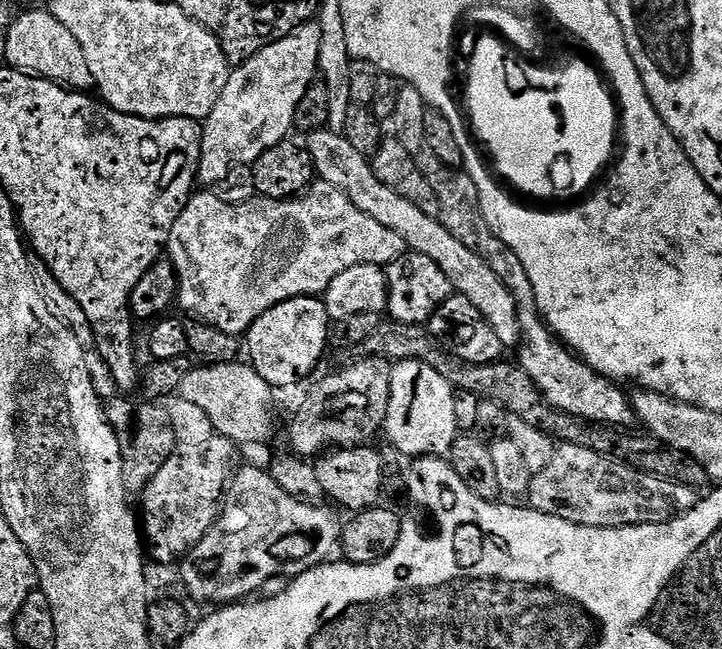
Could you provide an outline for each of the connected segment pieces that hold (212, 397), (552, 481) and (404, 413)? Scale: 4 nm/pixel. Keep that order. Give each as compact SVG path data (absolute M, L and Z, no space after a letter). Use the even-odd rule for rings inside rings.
M233 362L231 364L204 364L191 369L181 380L178 394L186 398L186 402L194 402L210 418L215 435L225 436L226 439L237 445L252 444L260 440L272 428L272 395L274 389L267 384L257 372L252 369L251 363Z
M565 443L557 447L542 471L531 477L526 493L527 507L591 528L665 524L683 516L701 499L701 493L686 484L639 472L623 460L613 460L589 448Z
M398 360L392 364L390 398L382 432L407 458L443 453L443 448L444 451L451 449L458 435L454 385L445 373L443 376L430 365L423 360Z

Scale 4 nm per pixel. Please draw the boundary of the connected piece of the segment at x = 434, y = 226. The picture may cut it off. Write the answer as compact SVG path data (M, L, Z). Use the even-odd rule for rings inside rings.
M339 131L309 132L306 140L315 175L323 183L346 194L346 198L350 198L350 202L354 202L354 206L358 206L362 214L370 214L370 218L374 218L374 222L382 222L386 230L394 230L394 234L398 234L398 238L402 238L411 251L430 258L430 262L438 262L438 270L446 274L446 278L459 295L470 298L470 302L478 306L478 310L486 319L499 321L500 307L503 304L511 305L512 296L501 282L500 276L490 270L490 266L480 255L458 242L458 238L454 238L454 234L450 234L450 230L446 230L446 226L436 216L418 210L414 202L402 198L402 194L394 194L390 186L378 182L369 157L358 154L358 150L354 150L354 146L350 146L350 142Z

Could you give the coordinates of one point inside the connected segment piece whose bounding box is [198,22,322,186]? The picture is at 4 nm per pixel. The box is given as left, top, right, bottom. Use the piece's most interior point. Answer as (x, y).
(258, 108)

